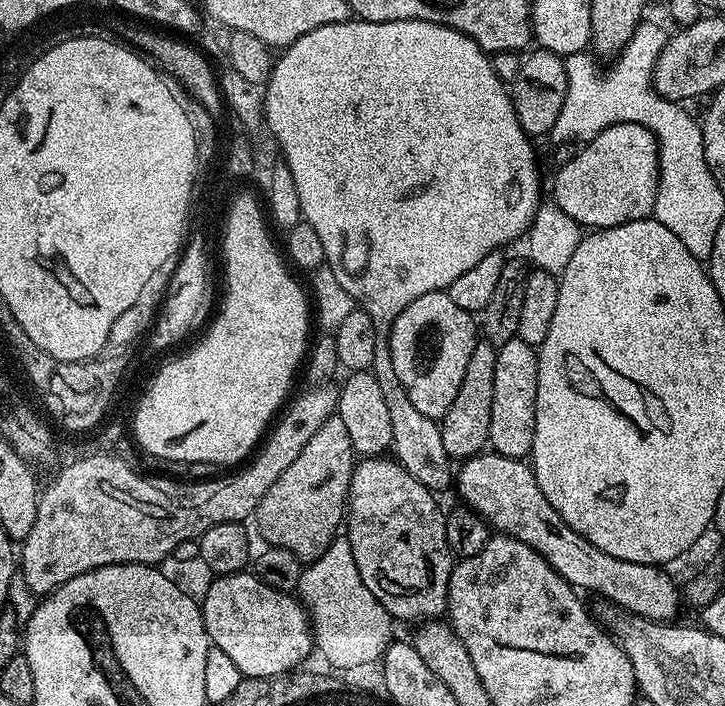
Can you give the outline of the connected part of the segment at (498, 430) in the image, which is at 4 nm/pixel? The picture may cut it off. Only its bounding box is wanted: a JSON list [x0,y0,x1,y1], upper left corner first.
[489,338,538,460]

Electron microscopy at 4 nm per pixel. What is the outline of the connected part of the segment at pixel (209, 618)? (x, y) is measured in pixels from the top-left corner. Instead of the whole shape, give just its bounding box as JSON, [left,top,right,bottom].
[202,571,314,678]

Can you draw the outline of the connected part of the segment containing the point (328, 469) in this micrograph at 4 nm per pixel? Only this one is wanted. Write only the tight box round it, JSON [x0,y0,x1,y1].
[254,414,358,562]

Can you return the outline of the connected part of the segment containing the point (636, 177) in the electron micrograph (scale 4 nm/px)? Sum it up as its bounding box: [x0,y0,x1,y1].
[551,122,660,230]

